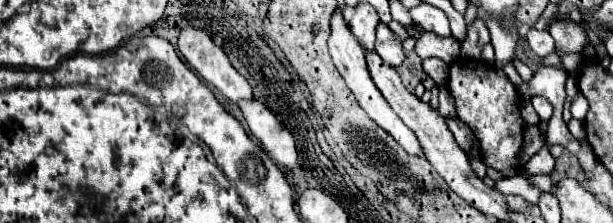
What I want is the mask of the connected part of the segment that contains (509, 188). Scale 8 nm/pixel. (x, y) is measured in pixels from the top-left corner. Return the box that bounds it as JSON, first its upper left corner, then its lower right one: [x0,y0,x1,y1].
[496,177,540,203]

